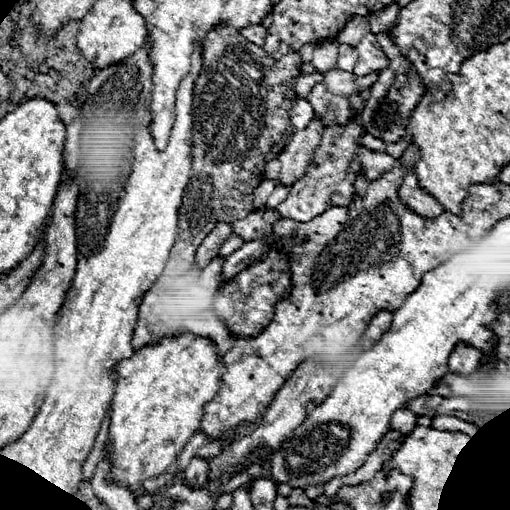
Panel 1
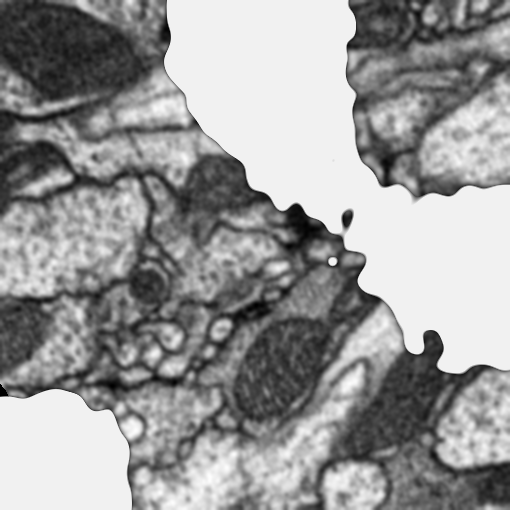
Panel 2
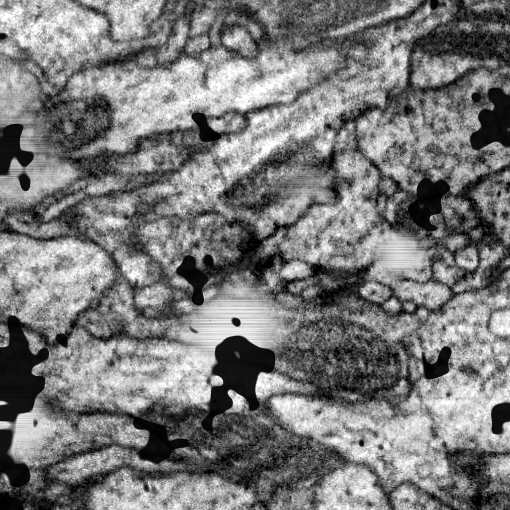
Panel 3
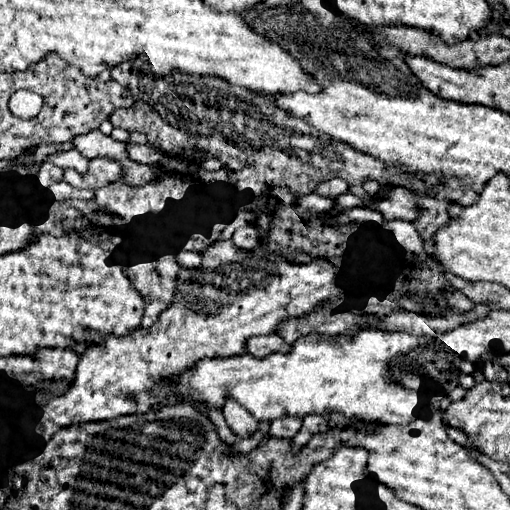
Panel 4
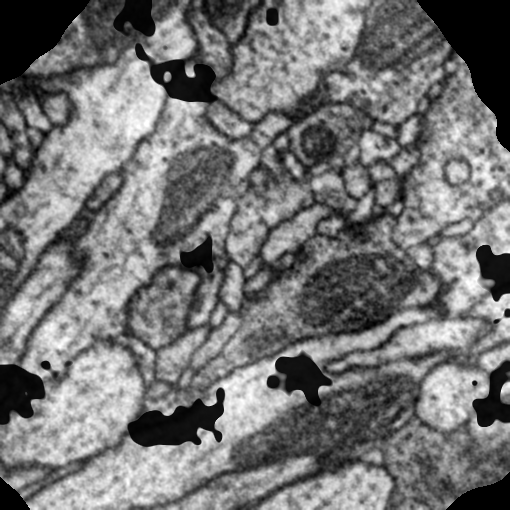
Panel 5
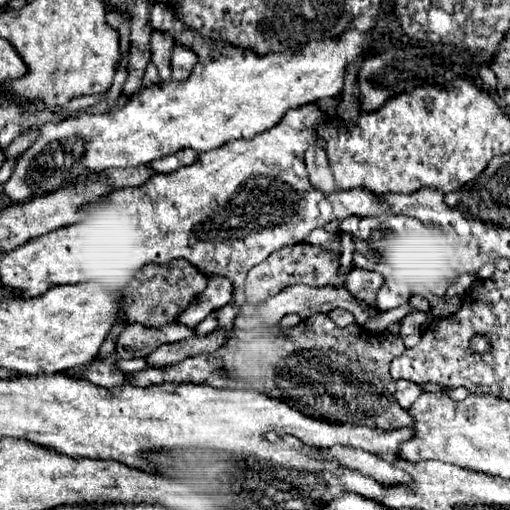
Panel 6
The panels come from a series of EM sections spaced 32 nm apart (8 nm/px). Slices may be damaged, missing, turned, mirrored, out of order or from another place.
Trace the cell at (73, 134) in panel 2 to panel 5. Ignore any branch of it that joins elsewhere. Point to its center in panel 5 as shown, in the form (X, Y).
(179, 194)

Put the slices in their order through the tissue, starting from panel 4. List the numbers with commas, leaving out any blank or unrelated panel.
4, 3, 2, 1, 5, 6

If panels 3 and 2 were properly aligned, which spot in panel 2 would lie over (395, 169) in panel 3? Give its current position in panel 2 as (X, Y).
(134, 240)

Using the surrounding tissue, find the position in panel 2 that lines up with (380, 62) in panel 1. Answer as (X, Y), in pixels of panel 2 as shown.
(127, 337)

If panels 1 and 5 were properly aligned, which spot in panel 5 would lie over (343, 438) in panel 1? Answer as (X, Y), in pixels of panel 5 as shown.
(5, 241)

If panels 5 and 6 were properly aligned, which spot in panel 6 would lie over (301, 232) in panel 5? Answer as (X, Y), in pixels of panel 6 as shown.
(317, 306)

